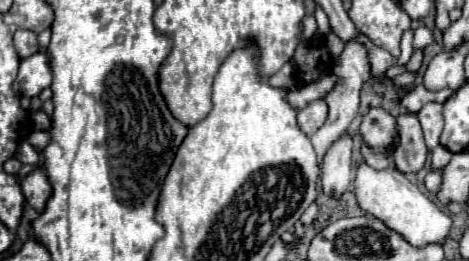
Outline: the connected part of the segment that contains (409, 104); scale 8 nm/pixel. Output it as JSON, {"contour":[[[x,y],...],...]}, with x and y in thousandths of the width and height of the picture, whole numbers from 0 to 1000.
{"contour":[[[889,322],[889,330],[876,330],[855,368],[855,406],[868,414],[872,429],[889,437],[902,398],[910,398],[910,391],[936,391],[936,398],[945,398],[962,360],[966,360],[966,345],[957,345],[957,337],[936,345],[936,352],[910,352],[910,337],[902,337],[902,330]]]}

